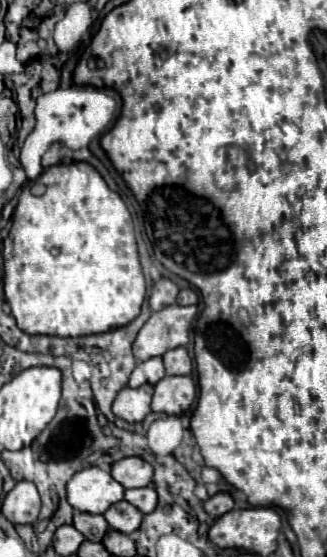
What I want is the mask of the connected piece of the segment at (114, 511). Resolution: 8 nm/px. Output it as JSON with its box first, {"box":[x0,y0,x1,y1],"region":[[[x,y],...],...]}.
{"box":[103,500,143,534],"region":[[[125,500],[113,504],[103,516],[105,516],[105,520],[107,520],[107,524],[111,528],[115,528],[115,530],[119,530],[123,534],[135,532],[141,526],[141,520],[143,520],[143,514]]]}

